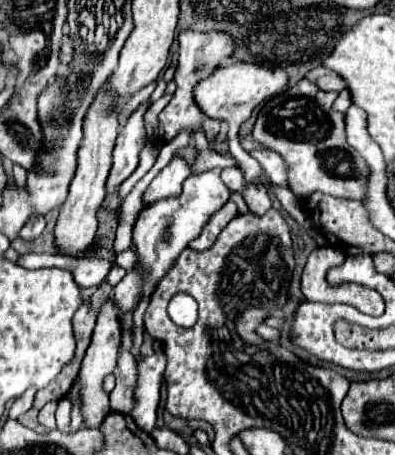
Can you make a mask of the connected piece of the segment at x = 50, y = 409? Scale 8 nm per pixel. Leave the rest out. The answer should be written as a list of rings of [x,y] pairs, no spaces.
[[[48,403],[48,405],[44,405],[44,407],[40,409],[40,413],[38,413],[38,421],[40,421],[40,425],[46,427],[48,431],[56,429],[56,419],[54,419],[56,405],[58,405],[58,403]]]

